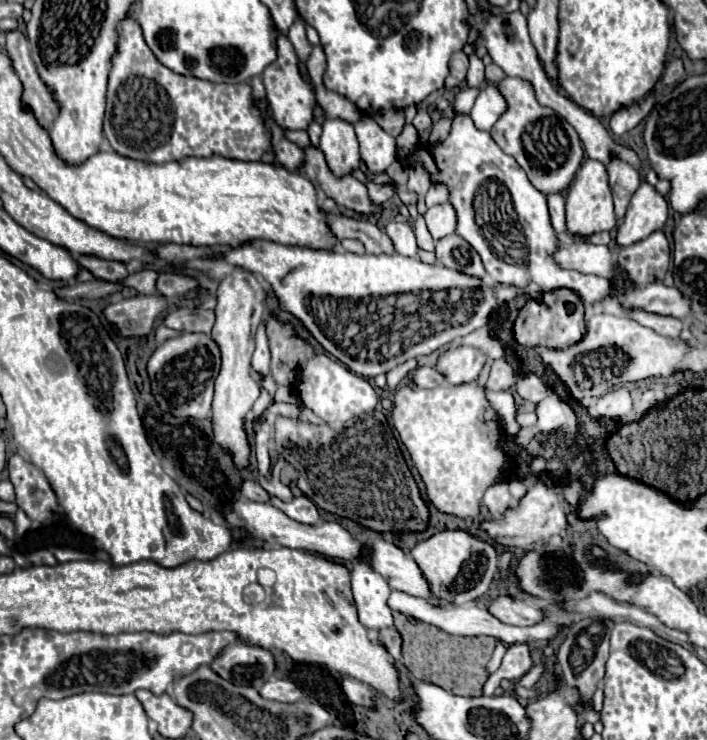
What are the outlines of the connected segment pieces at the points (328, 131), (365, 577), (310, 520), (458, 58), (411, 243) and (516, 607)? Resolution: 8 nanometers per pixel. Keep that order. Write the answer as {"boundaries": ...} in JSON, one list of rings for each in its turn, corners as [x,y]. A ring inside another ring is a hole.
{"boundaries":[[[[326,118],[318,148],[324,152],[326,164],[334,176],[346,176],[360,168],[358,140],[352,124],[344,120]]],[[[366,560],[352,566],[354,606],[358,610],[360,624],[370,630],[370,634],[392,626],[392,612],[386,604],[388,592],[390,586],[384,584],[382,576],[376,576],[376,572],[372,572]]],[[[271,495],[270,503],[280,508],[284,514],[288,514],[288,518],[292,518],[292,520],[296,520],[296,522],[300,522],[300,524],[316,526],[318,520],[320,520],[320,514],[318,514],[316,504],[312,504],[312,500],[308,500],[306,496],[294,498],[292,502],[284,504],[279,498]]],[[[458,50],[452,54],[449,61],[450,74],[446,78],[446,90],[456,88],[460,82],[465,80],[468,67],[469,58],[464,54],[464,50]]],[[[390,222],[386,226],[386,234],[392,238],[396,252],[404,254],[404,256],[416,256],[416,236],[414,230],[408,224],[400,224],[400,222]]],[[[512,596],[494,598],[488,606],[488,612],[496,616],[500,622],[514,624],[514,626],[528,626],[542,620],[540,610],[524,604],[522,600],[514,600]]]]}

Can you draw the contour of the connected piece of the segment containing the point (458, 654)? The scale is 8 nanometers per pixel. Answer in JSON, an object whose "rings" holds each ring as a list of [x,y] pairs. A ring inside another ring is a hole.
{"rings":[[[396,612],[394,614],[394,628],[402,636],[402,656],[404,666],[410,670],[410,674],[418,680],[428,680],[430,684],[436,684],[456,696],[480,696],[482,686],[488,678],[486,664],[494,652],[496,640],[492,636],[452,636],[444,630],[424,624],[420,620],[408,620],[406,616]],[[462,676],[472,676],[472,680],[464,680]]]}

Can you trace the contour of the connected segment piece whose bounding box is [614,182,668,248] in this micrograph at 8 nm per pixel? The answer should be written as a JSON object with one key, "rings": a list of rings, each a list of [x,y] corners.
{"rings":[[[642,182],[634,192],[624,220],[616,228],[616,244],[626,248],[660,230],[668,218],[668,202],[660,196],[654,186]]]}

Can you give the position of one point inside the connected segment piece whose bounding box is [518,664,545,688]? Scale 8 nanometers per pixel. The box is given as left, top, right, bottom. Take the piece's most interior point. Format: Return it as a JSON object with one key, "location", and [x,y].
{"location":[535,674]}

